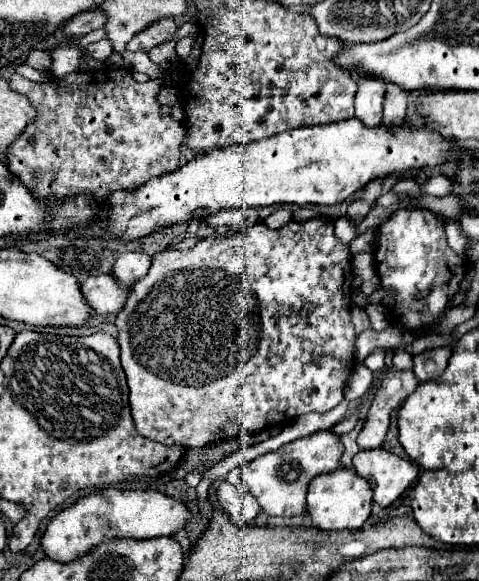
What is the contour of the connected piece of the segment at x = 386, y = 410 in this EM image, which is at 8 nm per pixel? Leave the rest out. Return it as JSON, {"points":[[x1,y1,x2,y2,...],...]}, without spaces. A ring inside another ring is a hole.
{"points":[[388,369,384,381,374,393,366,423,358,435,360,449,376,449,382,445,384,435,390,427,390,415,392,411,418,387,416,373,412,369,408,371,396,371]]}

